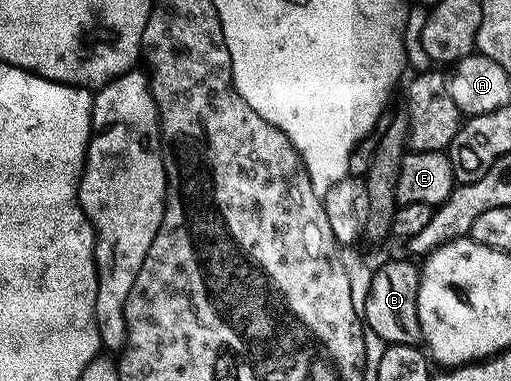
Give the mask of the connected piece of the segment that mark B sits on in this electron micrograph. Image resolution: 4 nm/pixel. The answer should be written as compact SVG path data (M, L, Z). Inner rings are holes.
M387 261L371 274L369 295L361 302L361 316L366 328L387 345L419 345L423 339L417 315L417 291L420 266L411 261Z

